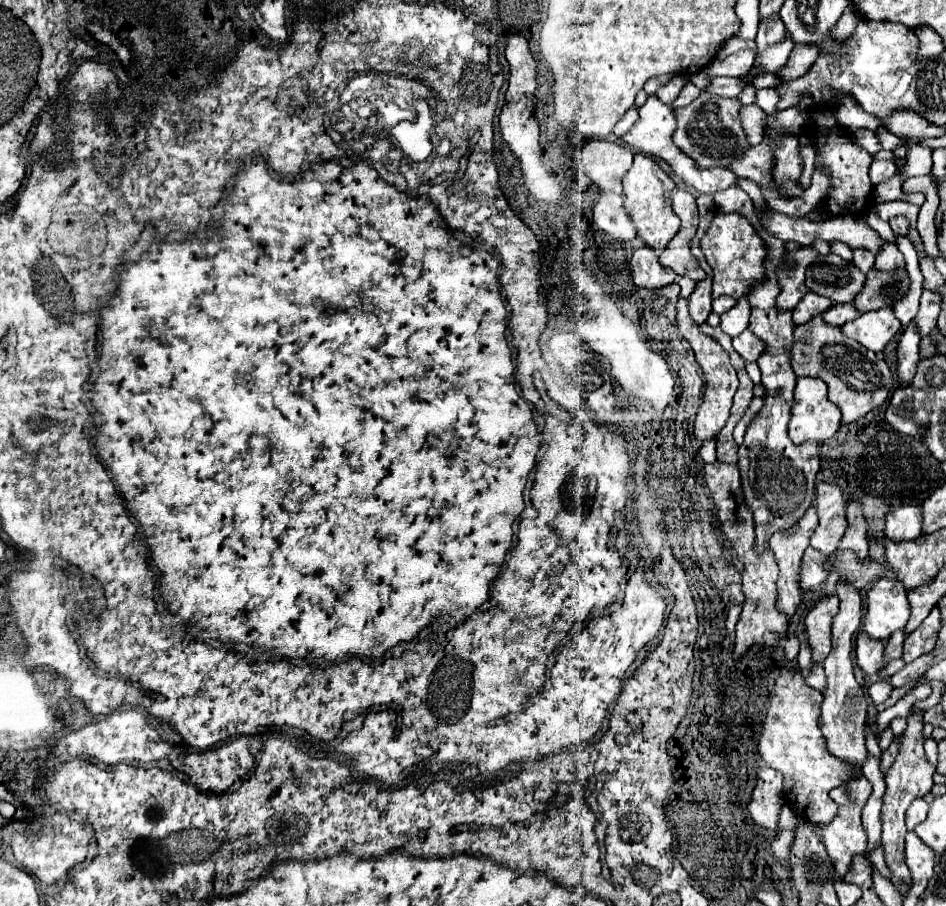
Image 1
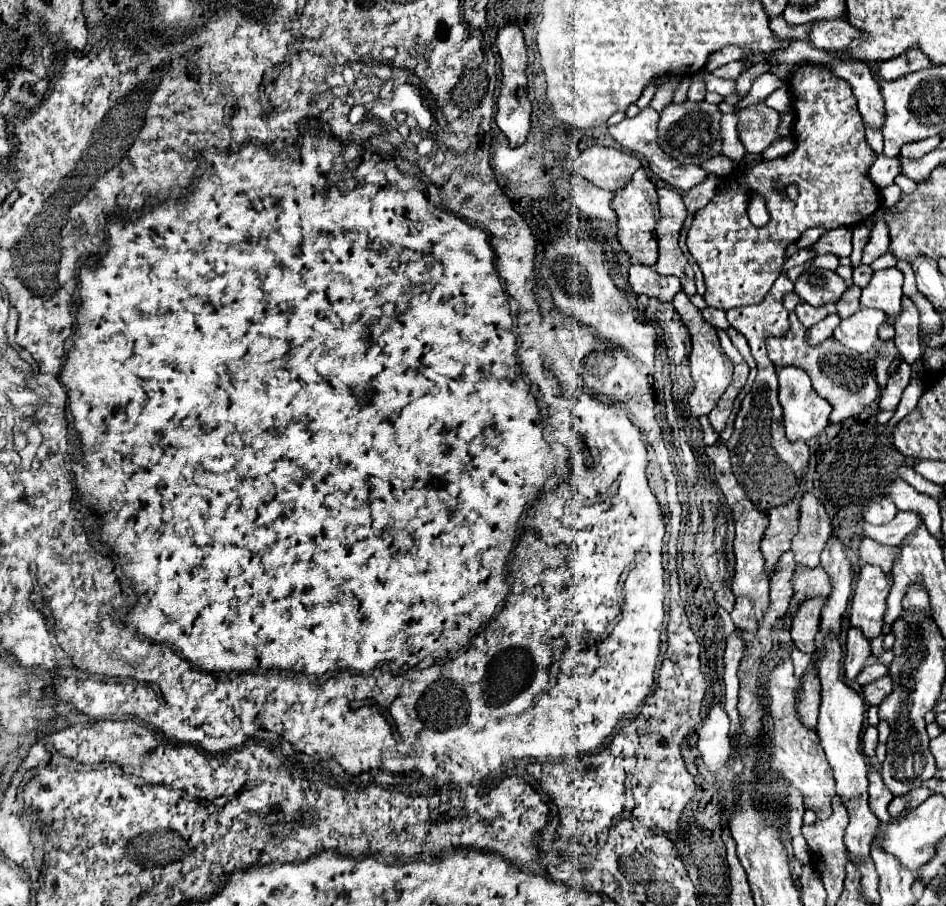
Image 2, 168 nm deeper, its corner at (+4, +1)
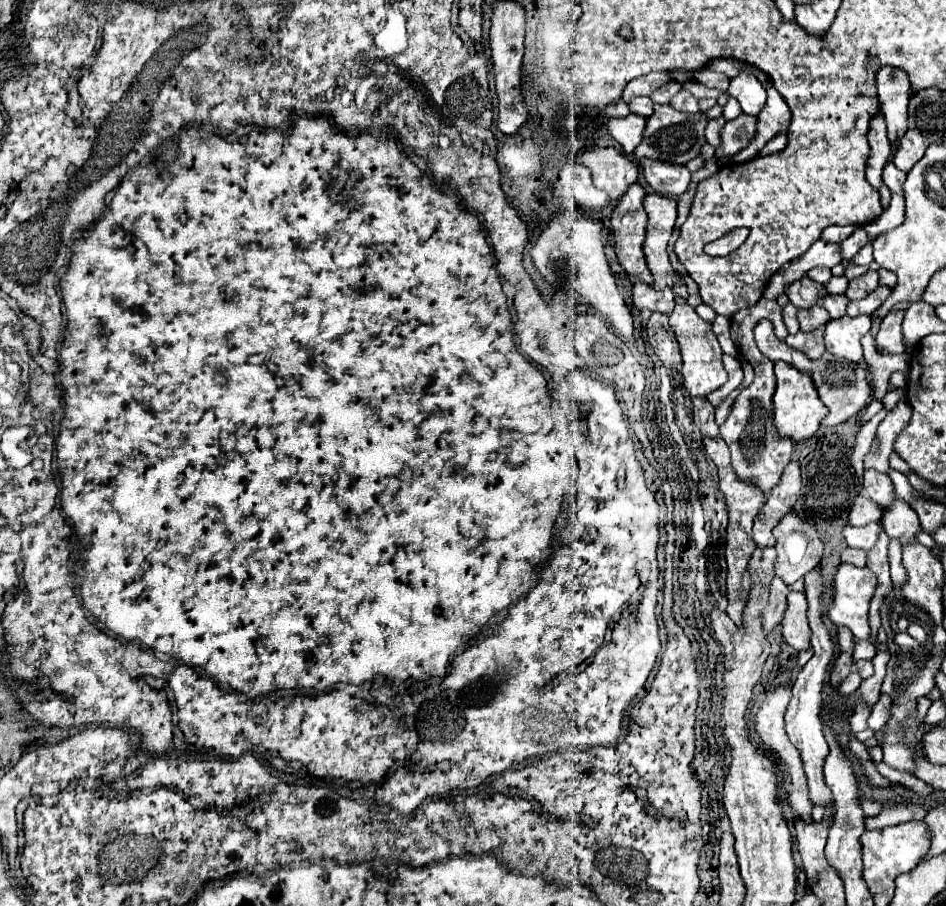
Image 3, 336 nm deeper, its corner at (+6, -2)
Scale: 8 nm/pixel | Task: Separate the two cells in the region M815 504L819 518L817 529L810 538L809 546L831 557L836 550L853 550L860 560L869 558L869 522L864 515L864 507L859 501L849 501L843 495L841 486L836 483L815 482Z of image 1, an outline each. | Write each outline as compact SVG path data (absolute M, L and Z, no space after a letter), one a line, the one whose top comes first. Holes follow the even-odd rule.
M815 482L815 504L819 518L809 546L831 557L848 529L847 500L836 483Z
M859 501L847 502L847 520L848 529L838 545L838 550L853 550L860 560L869 558L869 522Z

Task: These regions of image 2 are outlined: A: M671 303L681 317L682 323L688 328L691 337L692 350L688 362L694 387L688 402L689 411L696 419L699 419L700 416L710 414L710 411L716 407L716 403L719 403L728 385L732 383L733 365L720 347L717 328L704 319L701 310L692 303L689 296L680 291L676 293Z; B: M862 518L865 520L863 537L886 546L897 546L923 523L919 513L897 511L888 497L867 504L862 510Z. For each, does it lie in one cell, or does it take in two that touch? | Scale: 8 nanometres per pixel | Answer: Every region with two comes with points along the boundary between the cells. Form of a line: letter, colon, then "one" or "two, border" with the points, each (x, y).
A: one
B: two, border (897, 511), (891, 520), (886, 523), (865, 523)

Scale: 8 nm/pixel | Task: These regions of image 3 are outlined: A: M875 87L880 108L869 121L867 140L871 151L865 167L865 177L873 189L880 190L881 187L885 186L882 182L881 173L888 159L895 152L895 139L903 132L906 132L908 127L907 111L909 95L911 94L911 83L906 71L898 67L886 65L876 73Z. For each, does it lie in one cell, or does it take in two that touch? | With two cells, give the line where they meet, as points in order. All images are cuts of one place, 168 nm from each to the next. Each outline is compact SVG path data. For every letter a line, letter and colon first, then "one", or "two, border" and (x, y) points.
A: two, border (879, 110), (885, 119), (887, 137), (892, 152)

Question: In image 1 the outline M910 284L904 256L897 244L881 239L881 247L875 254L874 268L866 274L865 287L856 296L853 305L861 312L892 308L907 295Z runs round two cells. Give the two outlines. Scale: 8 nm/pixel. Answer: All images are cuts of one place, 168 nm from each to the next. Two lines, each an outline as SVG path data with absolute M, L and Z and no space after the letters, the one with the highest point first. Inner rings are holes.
M881 239L881 247L878 254L875 254L874 268L879 272L893 272L899 267L905 267L905 260L897 244Z
M905 267L896 268L893 272L879 272L873 268L866 274L865 287L853 305L861 312L892 308L907 295L910 284L911 278Z

